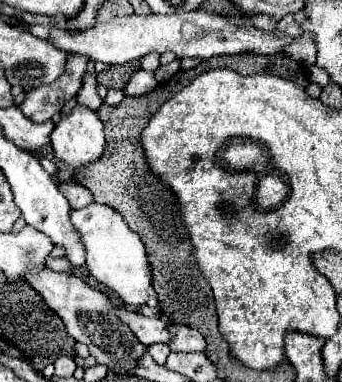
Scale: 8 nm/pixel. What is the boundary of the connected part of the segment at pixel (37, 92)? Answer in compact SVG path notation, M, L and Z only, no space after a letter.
M69 55L69 63L65 63L65 71L57 83L49 83L45 87L35 87L25 95L25 101L21 103L21 111L33 119L35 123L51 121L51 117L61 111L65 101L69 101L83 83L83 73L89 63L89 57L85 55Z

